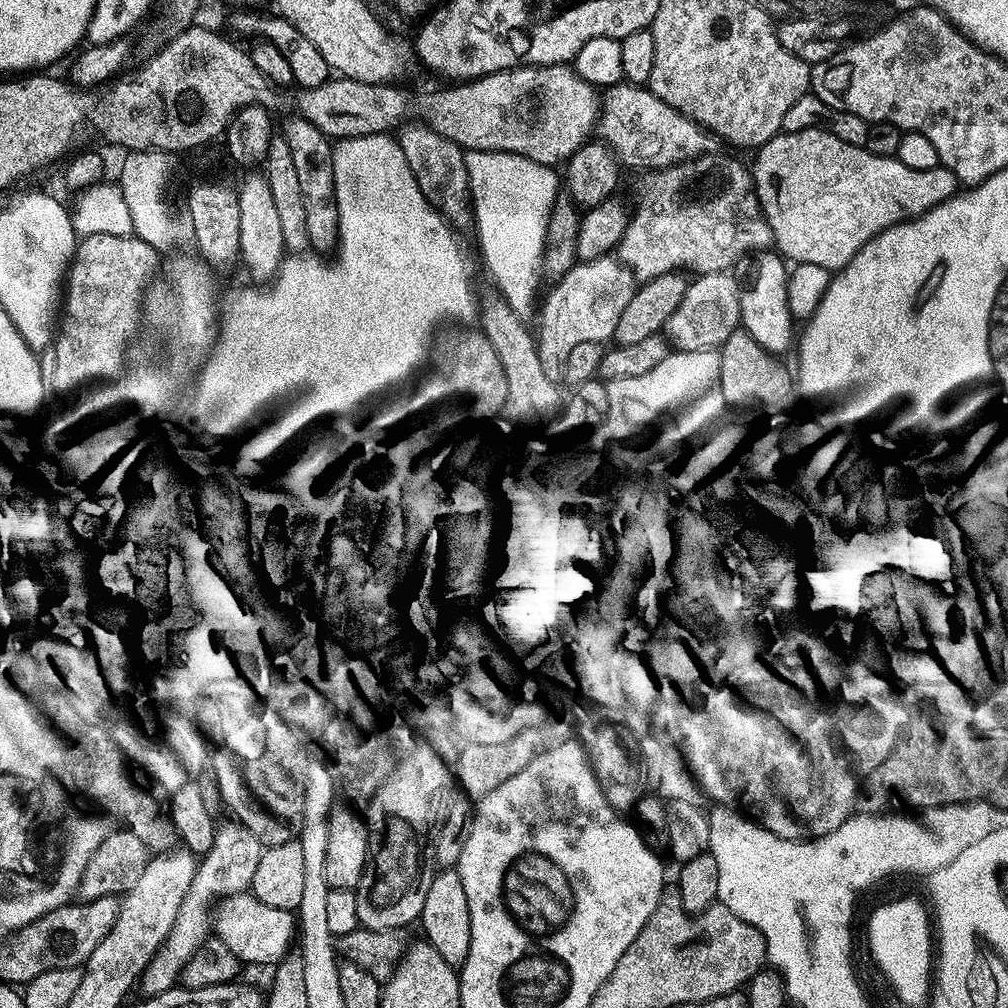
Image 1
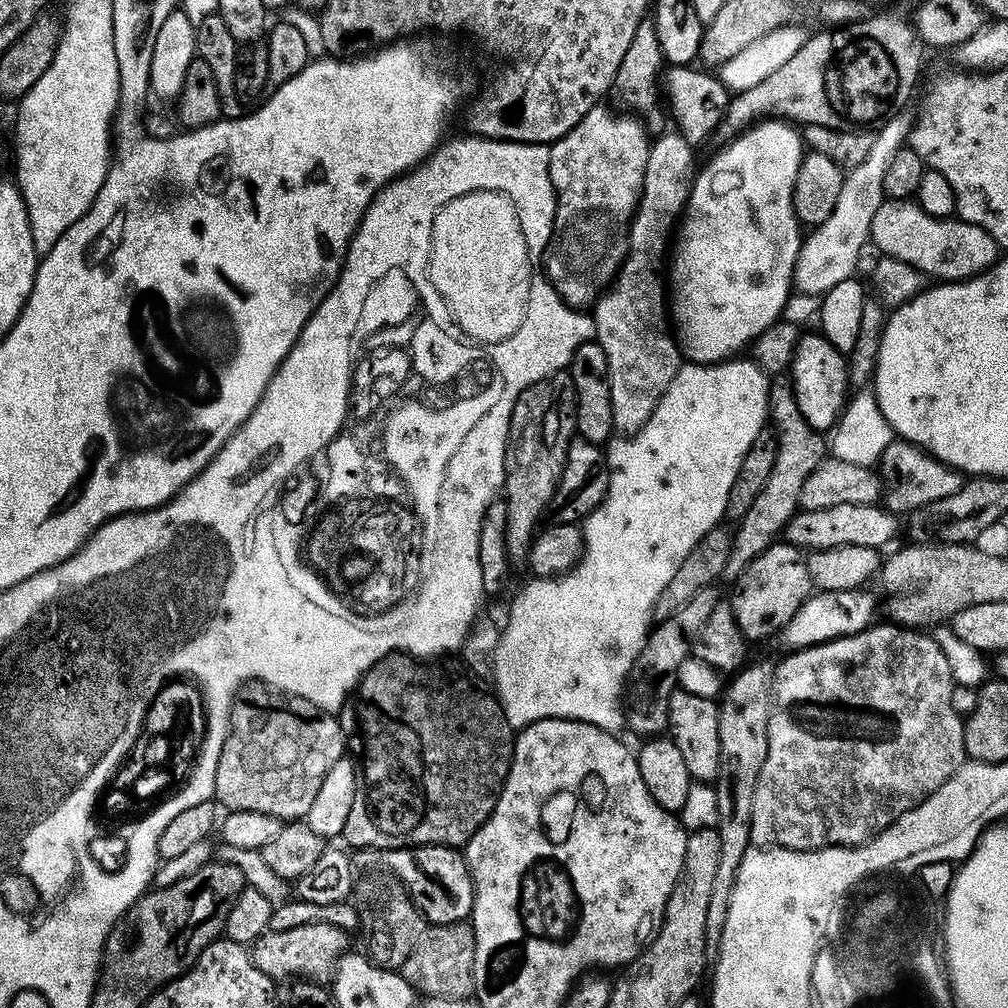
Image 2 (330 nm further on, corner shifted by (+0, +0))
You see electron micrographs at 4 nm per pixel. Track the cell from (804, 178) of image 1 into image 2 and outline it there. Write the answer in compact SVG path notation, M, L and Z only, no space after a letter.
M891 202L881 204L878 214L874 214L870 237L871 243L876 243L877 253L898 258L898 262L910 262L910 266L924 273L925 277L940 276L936 278L944 282L959 282L971 276L980 276L996 263L1002 252L996 239L982 230L982 226L964 228L964 220L959 218L941 218L938 224L934 224L934 234L928 238L922 238L922 232L916 232L918 236L908 236L898 230L898 206Z

